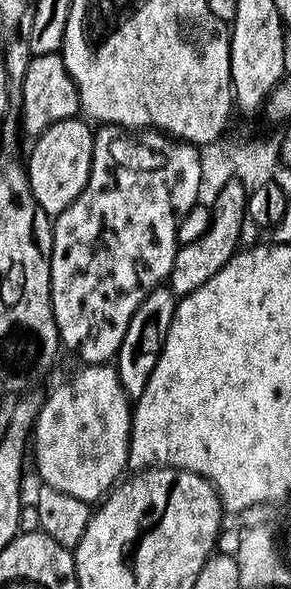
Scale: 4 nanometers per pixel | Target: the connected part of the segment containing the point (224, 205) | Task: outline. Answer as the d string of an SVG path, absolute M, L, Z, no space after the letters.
M234 179L227 182L211 207L212 213L208 230L193 242L180 245L174 256L173 270L170 271L167 279L168 287L176 297L187 296L198 286L204 285L238 251L241 230L247 220L248 195L249 191L241 181Z

